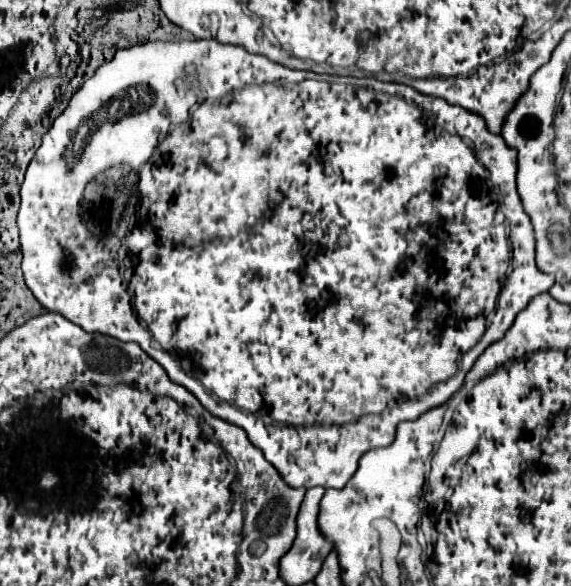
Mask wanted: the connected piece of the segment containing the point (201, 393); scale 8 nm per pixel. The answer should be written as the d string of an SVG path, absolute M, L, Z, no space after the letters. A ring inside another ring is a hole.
M215 38L193 42L147 42L137 44L133 48L117 50L115 58L111 62L105 62L95 72L95 76L89 78L73 94L65 112L53 122L51 130L43 136L43 144L37 150L35 158L31 160L25 172L25 180L21 184L21 208L17 218L23 252L21 268L25 284L47 310L65 316L83 330L101 332L123 342L137 342L149 354L149 358L161 364L175 384L187 388L203 404L205 410L209 410L213 416L229 424L243 428L253 446L257 446L263 452L265 460L275 466L285 484L307 490L315 486L321 486L325 490L343 488L355 474L357 460L367 450L389 446L393 442L395 428L399 422L417 420L423 412L427 412L433 406L441 406L453 392L461 388L467 368L471 368L471 364L475 362L475 354L469 354L473 350L471 346L483 352L485 340L487 346L501 340L505 330L513 324L515 316L529 304L529 300L541 292L547 292L553 286L553 278L535 266L535 234L515 188L515 170L517 170L515 148L507 146L501 136L491 134L483 118L471 114L469 110L463 110L461 106L449 104L447 100L425 96L413 90L411 86L397 82L379 82L375 78L343 78L293 70L277 62L271 62L265 56L251 54L241 46L221 44ZM463 136L473 142L475 150L471 150L471 146L463 142ZM163 138L165 138L163 146L159 146L159 152L153 154L153 150ZM139 162L147 162L147 166L139 170L139 180L137 174L121 166L127 164L131 168L139 166ZM135 182L137 182L135 210L129 216L127 226L129 234L125 240L127 254L123 262L121 256L118 261L118 255L115 253L119 250L119 242L111 242L111 238L107 240L101 234L117 230L121 212L131 190L135 188Z

